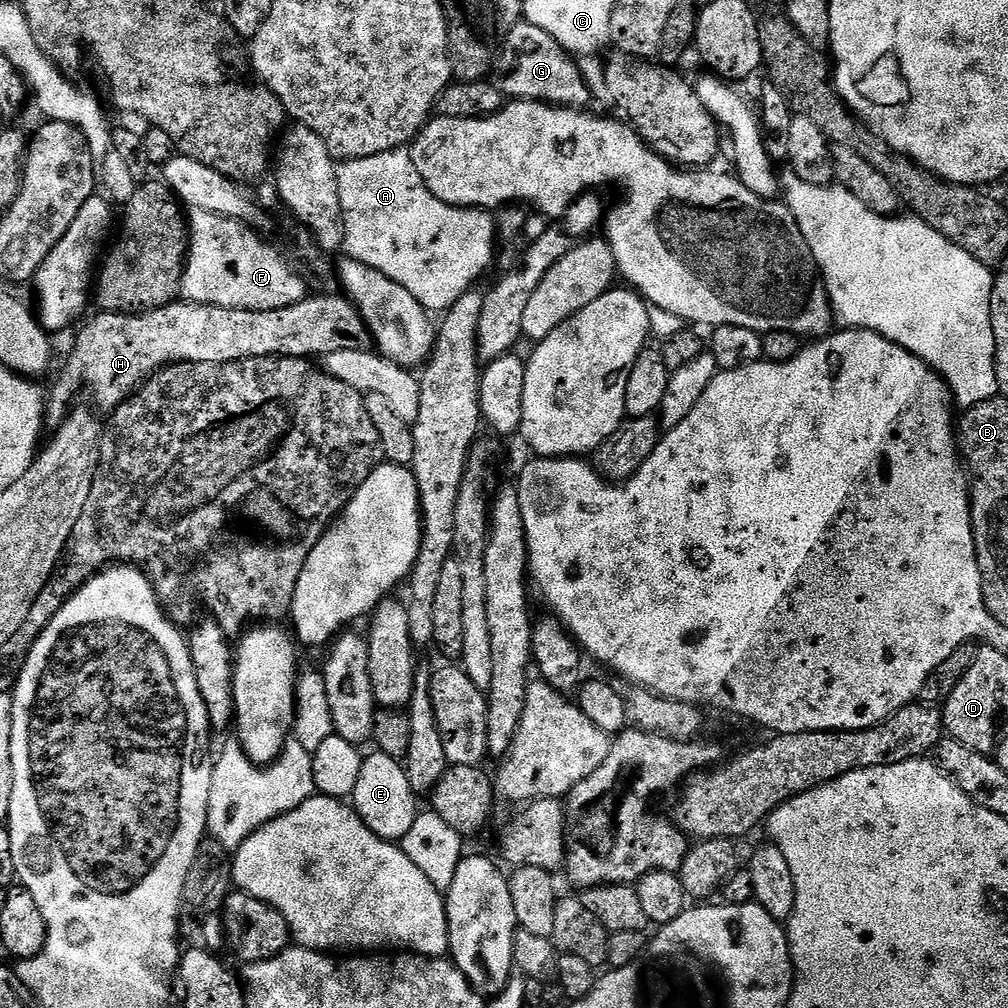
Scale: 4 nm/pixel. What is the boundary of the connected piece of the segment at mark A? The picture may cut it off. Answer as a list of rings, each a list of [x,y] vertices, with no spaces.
[[[407,147],[395,148],[389,152],[382,154],[374,154],[373,156],[358,156],[348,158],[339,165],[340,187],[344,197],[344,248],[347,255],[362,263],[368,264],[376,271],[400,283],[409,292],[415,296],[426,307],[428,312],[432,314],[447,313],[448,309],[454,306],[454,302],[458,302],[458,298],[462,298],[462,294],[473,291],[477,287],[476,284],[484,276],[484,271],[492,264],[492,259],[496,256],[496,236],[498,237],[498,220],[491,211],[483,208],[462,208],[454,204],[448,204],[442,198],[438,198],[429,190],[427,182],[425,182],[422,174],[418,172],[418,166],[412,160],[411,151]]]

